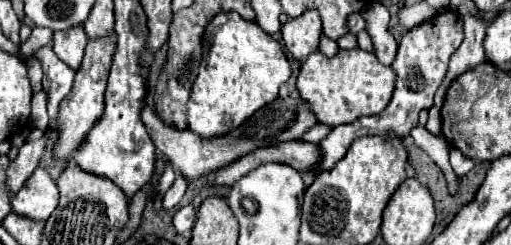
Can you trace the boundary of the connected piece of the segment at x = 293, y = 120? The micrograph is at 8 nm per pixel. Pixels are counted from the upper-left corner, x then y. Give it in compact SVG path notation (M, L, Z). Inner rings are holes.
M277 97L273 103L259 109L251 119L247 119L241 127L233 129L231 133L227 133L223 137L213 137L213 139L199 139L189 129L183 133L177 129L171 129L155 113L151 113L149 105L143 105L143 125L147 125L149 137L153 139L157 151L167 155L171 161L171 167L175 171L179 171L185 179L197 179L201 175L209 175L209 173L233 163L235 159L251 153L253 149L275 145L281 141L295 141L315 123L317 123L315 115L311 113L311 109L307 107L305 101L301 101L299 97L295 97L295 99Z

